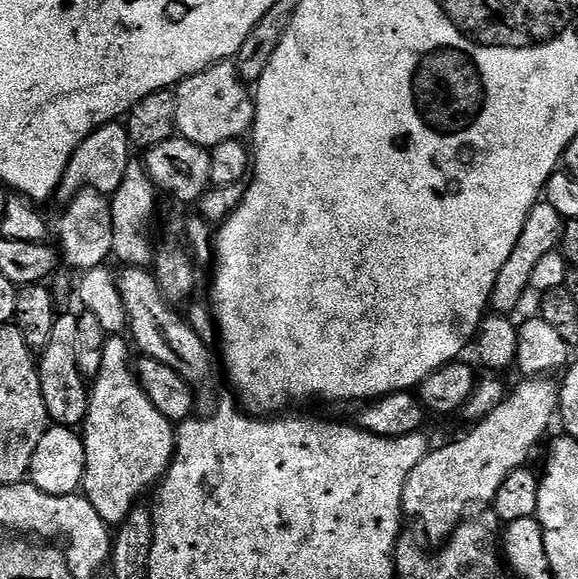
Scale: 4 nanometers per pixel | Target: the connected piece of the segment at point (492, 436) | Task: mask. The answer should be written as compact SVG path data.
M548 376L524 378L521 386L511 387L510 393L486 417L479 419L476 426L465 438L457 442L448 442L445 446L429 449L427 456L406 476L406 488L402 492L402 514L405 519L413 518L418 529L424 533L423 541L443 544L464 521L471 506L480 506L483 502L497 501L496 493L502 482L516 469L529 465L528 457L536 450L536 445L549 437L548 429L557 421L560 408L560 387Z

